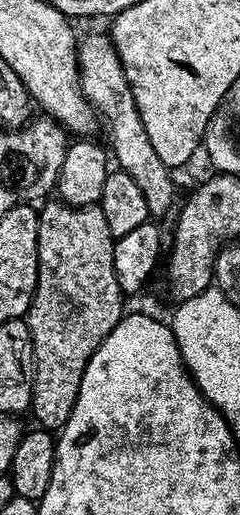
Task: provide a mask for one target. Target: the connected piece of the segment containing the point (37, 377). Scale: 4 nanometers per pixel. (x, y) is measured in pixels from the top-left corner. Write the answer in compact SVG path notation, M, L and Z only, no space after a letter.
M43 203L38 214L38 281L30 311L24 317L34 343L34 389L29 411L34 412L37 427L42 430L60 430L72 418L72 406L76 406L80 382L92 354L124 315L124 293L116 282L114 269L116 237L108 230L101 207L73 208L70 204L53 203Z

